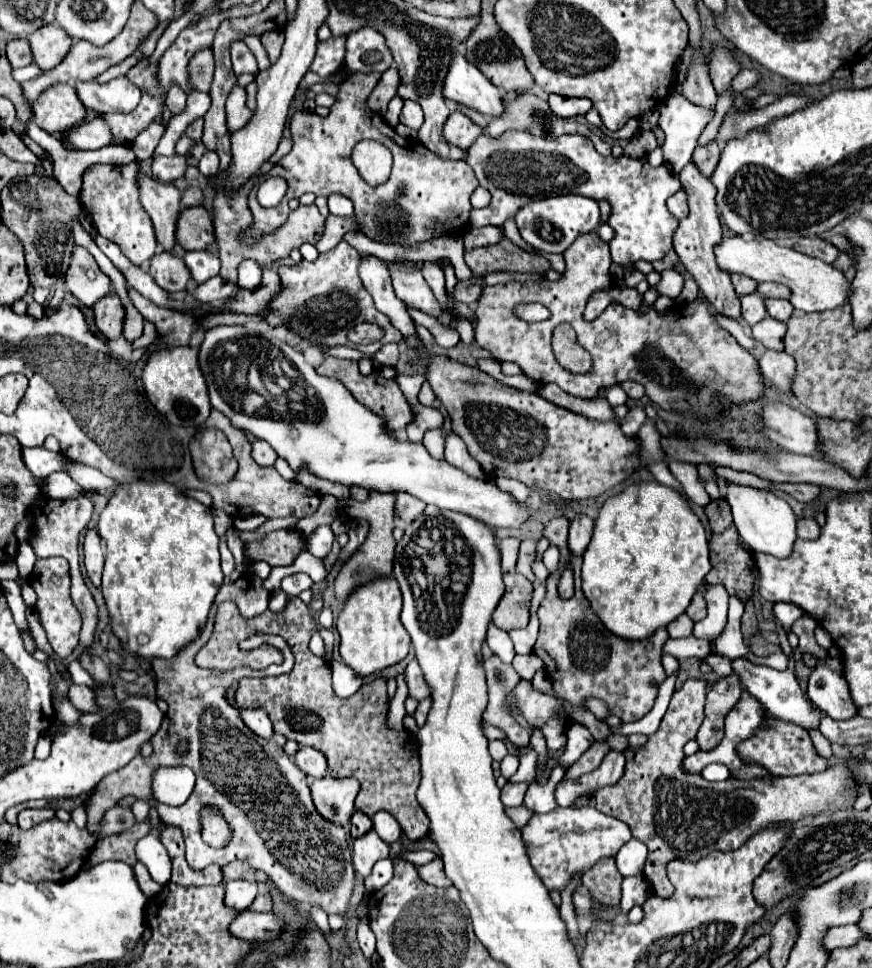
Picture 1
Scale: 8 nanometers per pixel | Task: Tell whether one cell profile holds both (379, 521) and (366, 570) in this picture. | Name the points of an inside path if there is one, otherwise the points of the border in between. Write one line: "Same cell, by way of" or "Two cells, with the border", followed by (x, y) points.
Same cell, by way of (380, 545)

